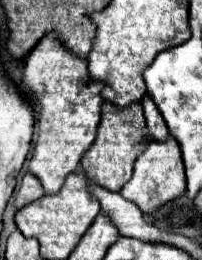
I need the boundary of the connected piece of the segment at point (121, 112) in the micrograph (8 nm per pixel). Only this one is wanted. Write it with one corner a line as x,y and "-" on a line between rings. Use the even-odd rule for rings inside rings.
109,101
101,107
101,121
97,129
97,139
93,145
83,153
81,165
87,173
87,177
109,191
121,191
121,187
131,179
133,175
133,163
137,155
141,155
147,145
151,143
151,133
145,125
141,103
131,103
129,107
117,107

